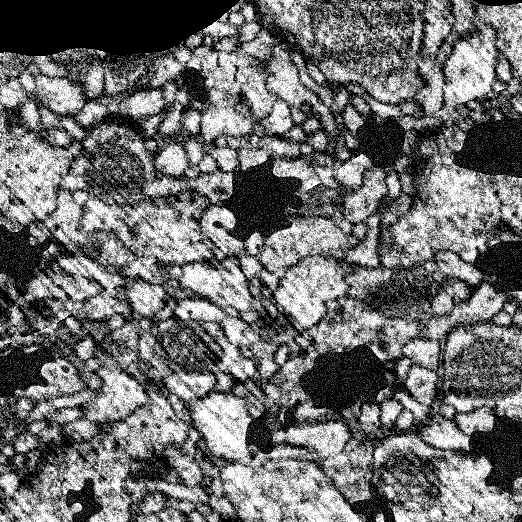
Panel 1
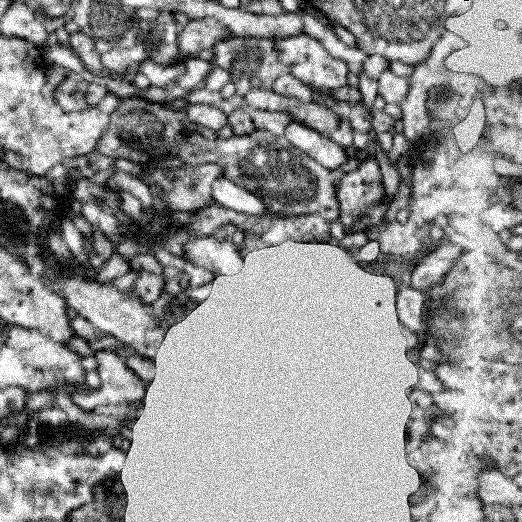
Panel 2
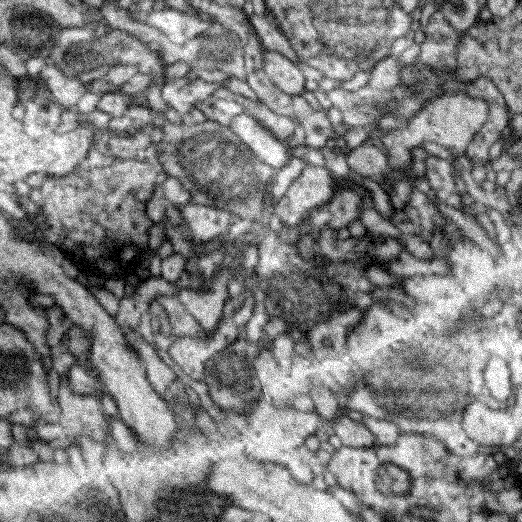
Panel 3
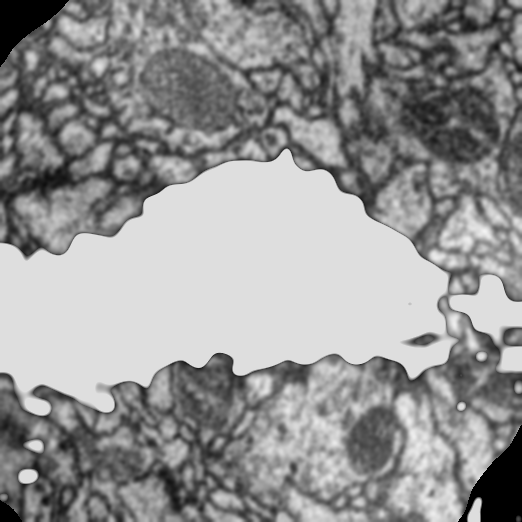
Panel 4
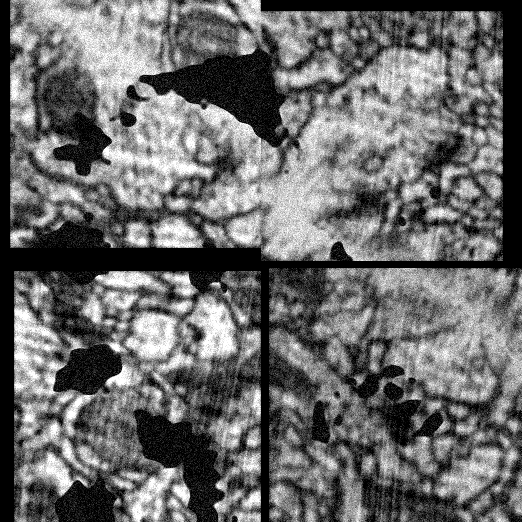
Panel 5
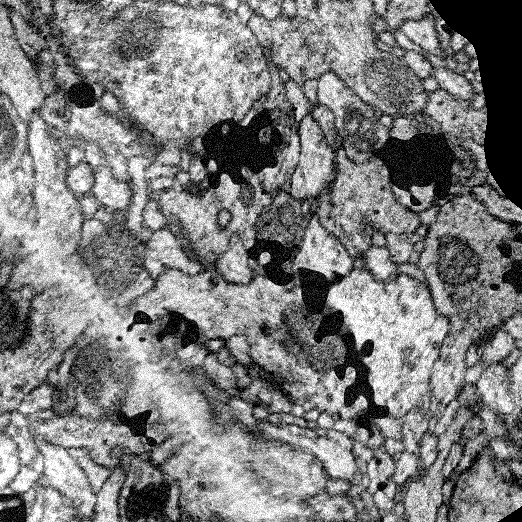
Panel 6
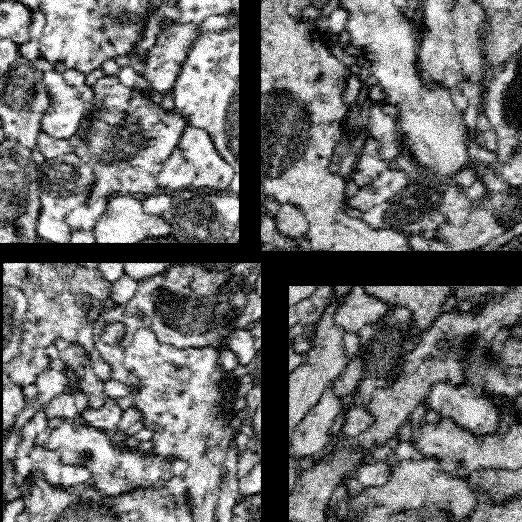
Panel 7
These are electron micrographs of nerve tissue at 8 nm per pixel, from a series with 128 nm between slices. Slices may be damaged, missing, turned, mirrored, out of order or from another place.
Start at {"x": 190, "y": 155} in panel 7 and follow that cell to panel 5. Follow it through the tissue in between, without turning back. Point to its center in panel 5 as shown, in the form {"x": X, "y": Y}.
{"x": 292, "y": 112}

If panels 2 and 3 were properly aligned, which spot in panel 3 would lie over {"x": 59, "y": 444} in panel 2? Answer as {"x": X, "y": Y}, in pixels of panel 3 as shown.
{"x": 1, "y": 458}

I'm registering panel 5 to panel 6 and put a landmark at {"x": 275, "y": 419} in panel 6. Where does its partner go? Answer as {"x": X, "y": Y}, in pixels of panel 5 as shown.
{"x": 383, "y": 239}

